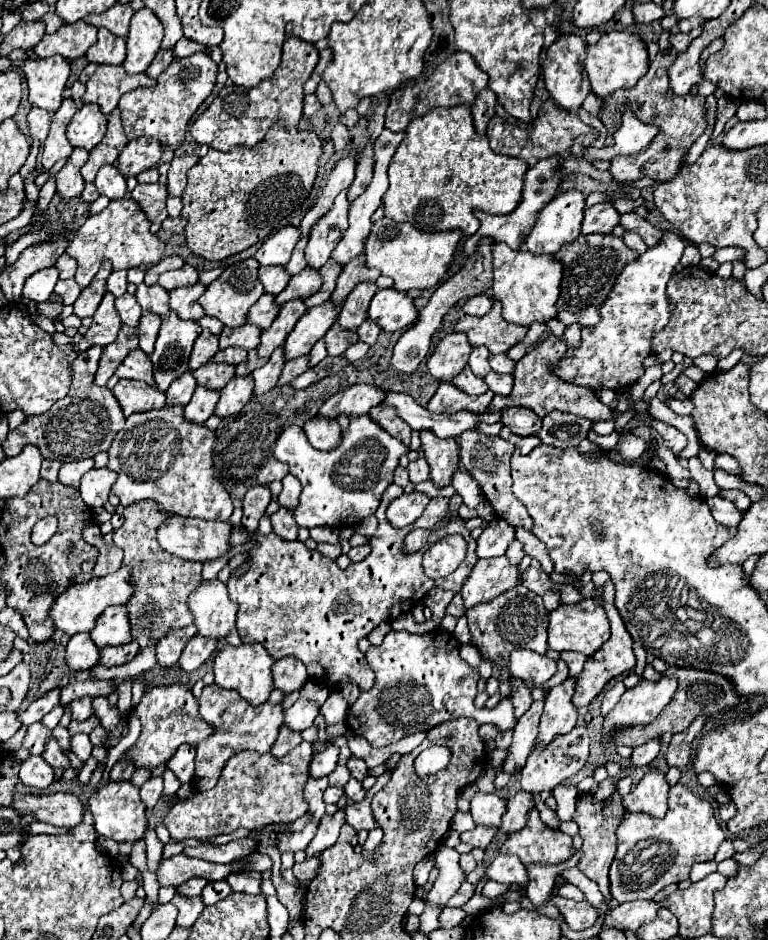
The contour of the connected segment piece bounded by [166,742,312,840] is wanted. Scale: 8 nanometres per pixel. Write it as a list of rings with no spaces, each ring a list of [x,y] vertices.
[[[302,742],[284,758],[274,758],[258,752],[238,752],[234,754],[216,788],[196,792],[186,800],[178,800],[166,814],[166,828],[170,830],[172,840],[186,838],[210,838],[218,834],[228,834],[236,828],[260,828],[272,822],[294,822],[304,816],[308,804],[304,802],[302,790],[308,778],[308,766],[312,760],[312,746]]]

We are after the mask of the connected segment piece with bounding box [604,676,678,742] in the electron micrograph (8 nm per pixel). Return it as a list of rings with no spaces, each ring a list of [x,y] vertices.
[[[662,676],[658,682],[640,680],[634,688],[626,690],[620,702],[614,706],[614,710],[610,710],[604,720],[604,742],[610,740],[610,732],[614,732],[616,728],[650,724],[672,700],[676,686],[676,678]]]

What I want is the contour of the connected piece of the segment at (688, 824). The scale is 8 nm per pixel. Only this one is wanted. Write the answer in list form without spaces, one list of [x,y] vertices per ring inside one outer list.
[[[682,784],[670,788],[668,814],[664,818],[624,810],[618,794],[612,794],[606,800],[604,814],[622,818],[622,824],[616,830],[618,852],[610,866],[610,894],[620,904],[632,900],[652,900],[662,888],[688,880],[690,868],[698,862],[714,860],[718,846],[726,840],[724,830],[716,822],[712,804],[706,798],[694,796]]]

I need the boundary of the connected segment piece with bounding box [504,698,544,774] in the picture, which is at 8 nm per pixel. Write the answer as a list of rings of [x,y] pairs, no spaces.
[[[544,698],[534,700],[530,710],[522,718],[518,718],[518,724],[514,728],[512,746],[510,746],[510,756],[504,762],[504,772],[516,774],[516,768],[522,768],[526,764],[526,758],[528,758],[528,754],[534,746],[534,738],[538,734],[542,708],[544,708]]]

